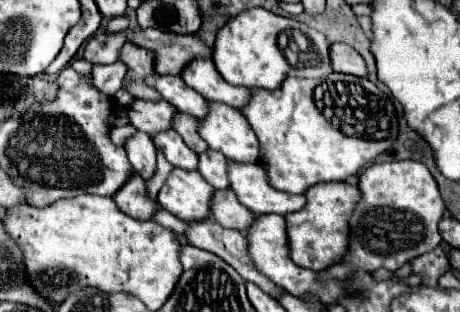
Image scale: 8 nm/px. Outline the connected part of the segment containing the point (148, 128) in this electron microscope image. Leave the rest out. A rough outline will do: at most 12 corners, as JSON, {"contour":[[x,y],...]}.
{"contour":[[135,99],[129,123],[155,135],[171,129],[177,113],[167,101]]}

